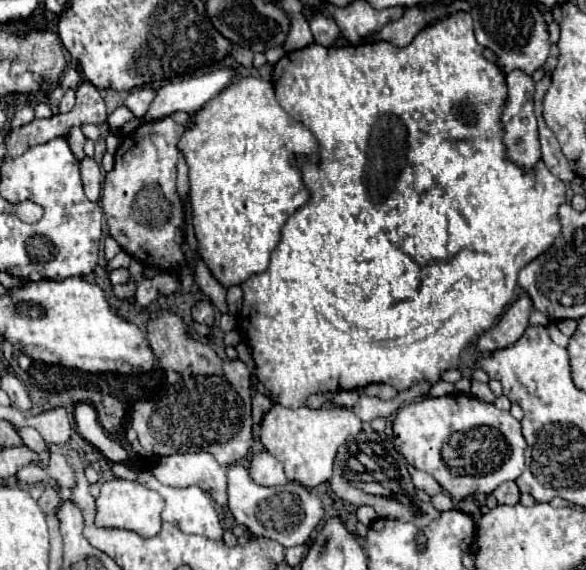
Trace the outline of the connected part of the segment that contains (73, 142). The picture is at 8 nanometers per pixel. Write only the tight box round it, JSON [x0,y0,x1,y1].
[68,128,84,160]

